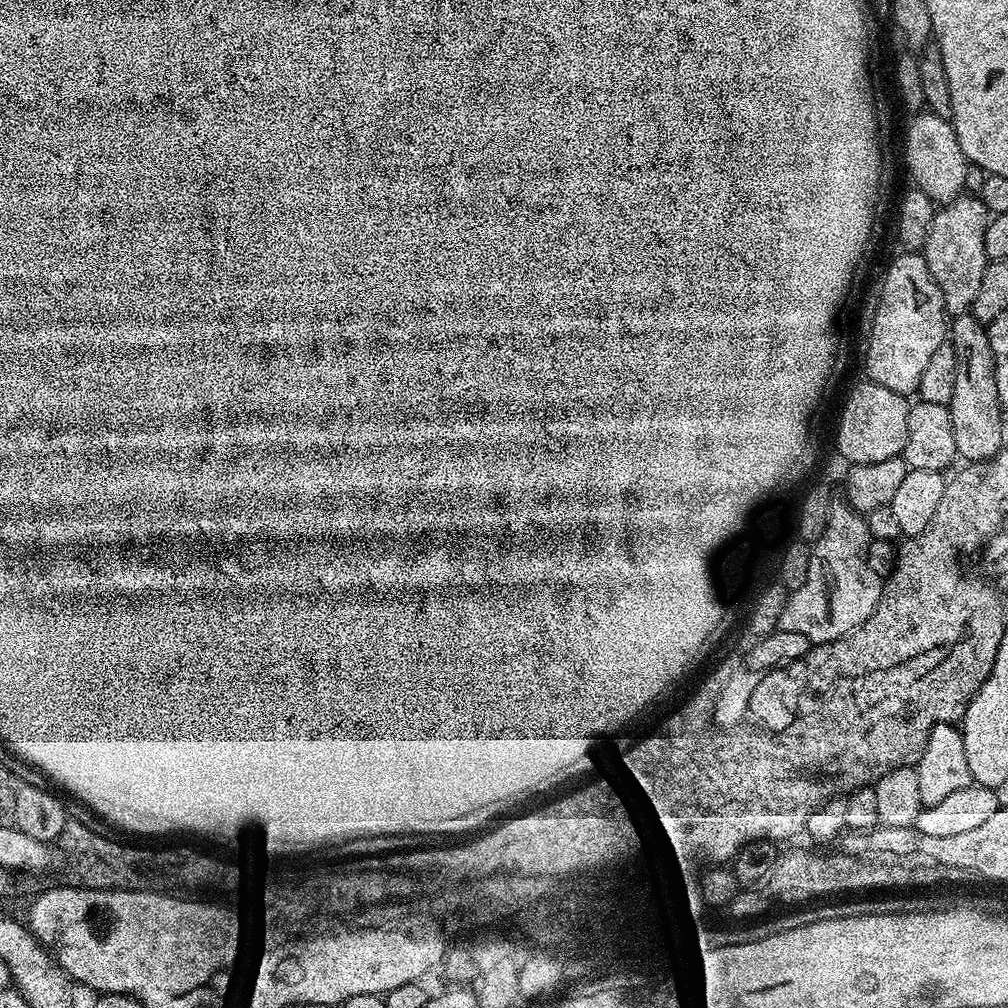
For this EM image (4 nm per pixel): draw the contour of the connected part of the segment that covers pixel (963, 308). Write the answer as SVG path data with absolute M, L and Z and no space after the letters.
M961 194L956 199L949 200L943 206L935 209L930 234L924 243L922 255L926 266L930 266L930 274L934 278L934 282L938 282L938 290L942 290L944 307L949 313L967 313L978 294L978 286L982 286L982 278L990 263L986 254L986 242L984 241L989 219L990 213L986 210L984 203L981 202L979 195L976 194Z

